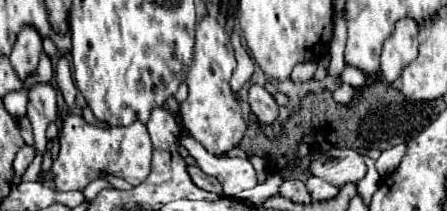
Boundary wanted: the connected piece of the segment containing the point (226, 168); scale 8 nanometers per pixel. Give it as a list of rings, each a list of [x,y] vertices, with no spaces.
[[[182,135],[180,141],[188,149],[188,153],[196,159],[198,167],[206,175],[216,177],[224,185],[224,191],[244,191],[258,183],[256,171],[248,159],[240,159],[240,157],[220,159],[216,155],[210,155],[196,139],[186,135]]]

